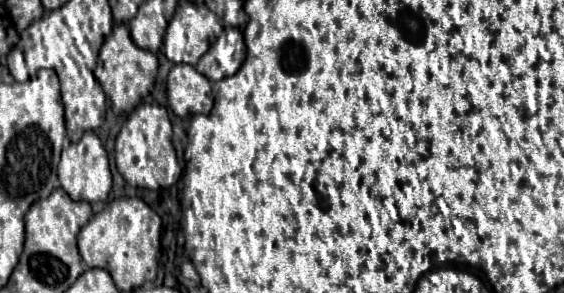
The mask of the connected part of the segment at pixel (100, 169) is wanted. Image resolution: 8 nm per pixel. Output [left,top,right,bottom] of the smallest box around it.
[59,131,111,201]

